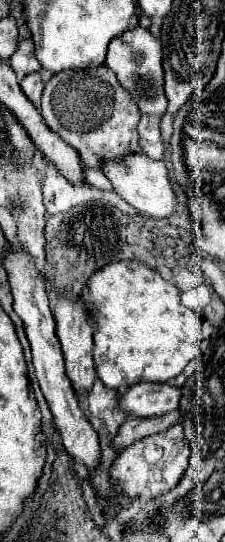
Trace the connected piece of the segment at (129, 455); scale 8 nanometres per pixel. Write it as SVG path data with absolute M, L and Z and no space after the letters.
M174 425L166 433L156 433L156 435L144 437L142 441L136 441L134 445L128 445L114 461L110 475L122 487L122 491L126 491L126 495L130 497L136 495L142 501L148 501L148 499L160 497L162 493L168 493L174 485L178 485L178 481L182 479L188 467L188 457L190 457L190 451L184 441L182 425Z

